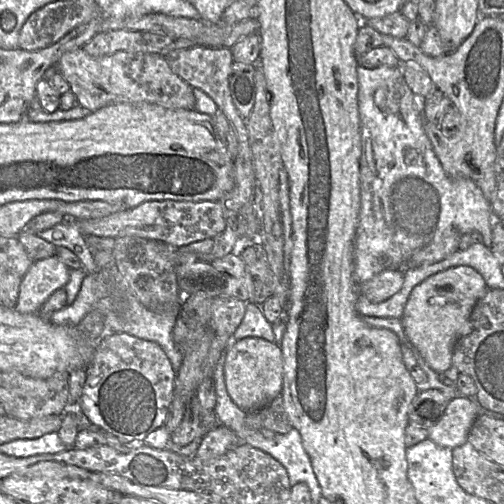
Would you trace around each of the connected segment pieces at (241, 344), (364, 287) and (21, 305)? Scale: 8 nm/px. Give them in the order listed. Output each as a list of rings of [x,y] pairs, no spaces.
[[[258,337],[233,340],[228,346],[224,364],[228,395],[244,412],[257,411],[281,394],[283,382],[283,355],[281,347]]]
[[[385,270],[358,285],[361,295],[373,303],[380,303],[396,294],[403,286],[403,270]]]
[[[57,255],[32,263],[22,276],[15,306],[17,312],[38,313],[51,294],[68,283],[70,270]]]

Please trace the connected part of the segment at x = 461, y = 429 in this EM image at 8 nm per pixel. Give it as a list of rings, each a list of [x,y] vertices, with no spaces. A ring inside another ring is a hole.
[[[453,398],[440,420],[427,429],[428,439],[441,447],[459,447],[467,442],[469,431],[478,416],[473,398]]]

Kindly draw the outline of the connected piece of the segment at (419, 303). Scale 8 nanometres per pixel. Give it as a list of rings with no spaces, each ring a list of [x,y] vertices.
[[[456,266],[426,278],[411,291],[401,317],[404,332],[412,349],[416,349],[434,371],[445,372],[452,367],[454,346],[460,338],[472,332],[471,313],[488,289],[485,280],[475,269],[469,266]]]

